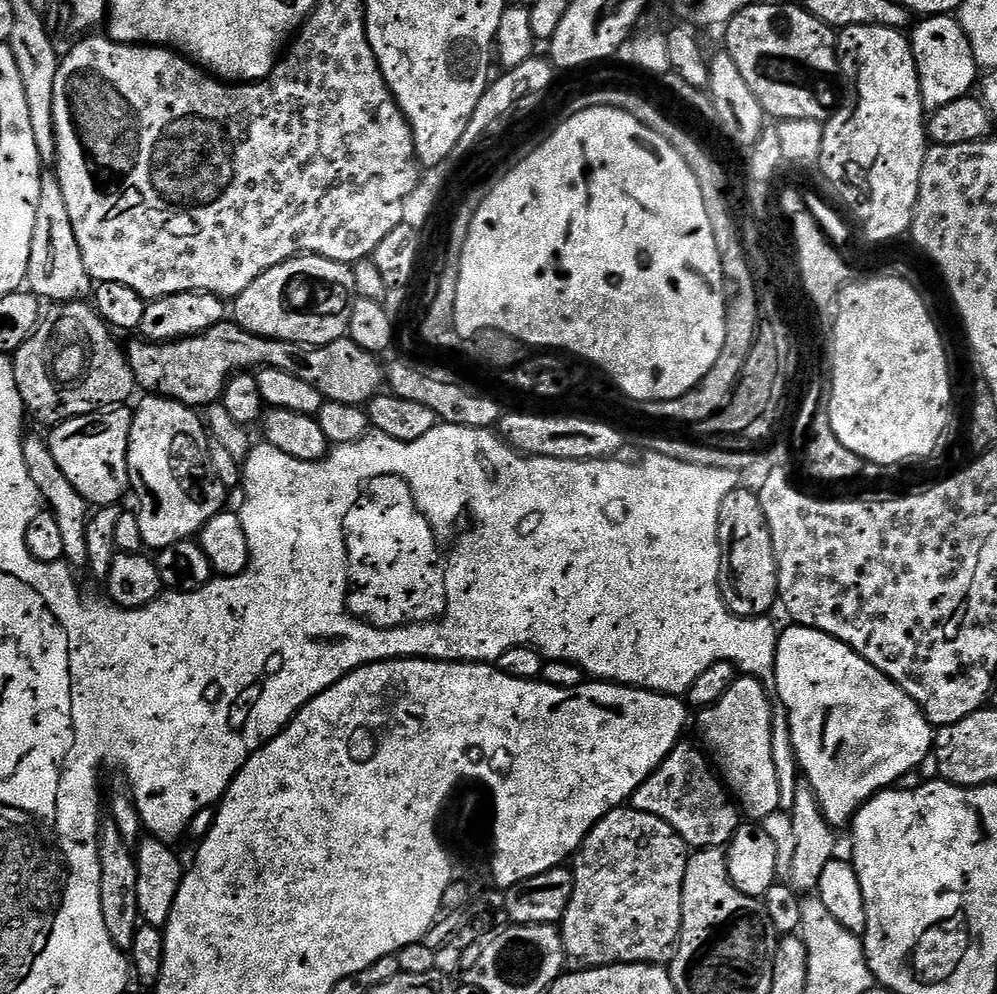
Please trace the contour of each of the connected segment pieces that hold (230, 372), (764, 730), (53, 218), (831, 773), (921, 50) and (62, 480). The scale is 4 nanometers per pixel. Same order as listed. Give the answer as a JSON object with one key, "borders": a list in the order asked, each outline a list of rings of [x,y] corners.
{"borders":[[[[234,322],[216,324],[210,330],[188,336],[185,340],[149,342],[136,338],[132,345],[127,345],[126,355],[136,383],[141,389],[145,388],[145,393],[177,400],[193,410],[204,410],[217,403],[233,376],[261,368],[286,370],[286,374],[294,374],[294,378],[302,378],[302,382],[314,386],[325,400],[357,406],[367,405],[374,399],[386,380],[382,364],[380,368],[381,357],[375,352],[362,350],[362,346],[350,339],[329,344],[295,344],[255,336]]],[[[741,675],[722,694],[716,704],[699,709],[700,736],[704,739],[703,747],[707,755],[714,761],[719,775],[722,777],[735,803],[742,809],[743,815],[752,822],[762,822],[770,814],[781,811],[780,787],[778,786],[778,770],[774,770],[774,750],[772,749],[772,700],[761,681],[752,676]]],[[[44,170],[40,173],[40,181],[42,190],[38,198],[38,210],[34,214],[34,234],[30,242],[30,262],[26,277],[27,291],[44,302],[52,300],[56,304],[74,304],[87,301],[93,295],[94,281],[86,270],[86,262],[82,262],[82,250],[78,250],[78,238],[74,238],[74,222],[70,222],[70,210],[66,207],[66,198],[62,198],[60,180],[55,171]]],[[[788,626],[788,629],[779,633],[776,642],[776,678],[774,681],[776,687],[775,695],[786,706],[788,711],[788,725],[790,726],[790,734],[792,735],[792,745],[796,751],[796,762],[800,766],[803,779],[810,782],[814,790],[822,814],[832,827],[840,830],[842,826],[851,825],[855,815],[860,811],[868,800],[872,797],[891,789],[893,786],[899,785],[907,772],[912,772],[924,759],[929,759],[930,753],[934,748],[934,728],[924,717],[924,709],[918,702],[914,702],[914,698],[910,698],[910,694],[906,694],[906,690],[902,690],[891,678],[886,674],[882,674],[882,670],[878,670],[874,666],[870,666],[870,662],[866,662],[866,658],[862,658],[850,646],[846,646],[846,642],[842,642],[838,638],[834,638],[830,634],[820,632],[816,628],[802,628],[799,626]]],[[[955,15],[924,16],[921,21],[916,29],[915,27],[911,29],[910,43],[918,70],[918,82],[924,107],[935,110],[942,106],[950,106],[950,102],[958,102],[958,98],[969,95],[975,84],[977,87],[978,69],[974,50],[970,50],[970,38],[966,38],[960,21]]],[[[42,435],[24,436],[22,442],[22,458],[26,458],[26,470],[30,474],[30,478],[34,478],[34,486],[38,486],[41,501],[46,505],[47,511],[58,522],[58,530],[62,530],[62,546],[64,547],[64,560],[67,561],[73,569],[87,569],[87,526],[90,519],[90,505],[88,501],[82,498],[82,494],[70,482],[70,478],[66,478],[66,474],[62,474],[62,469],[58,466],[54,454],[50,450],[47,439]]]]}

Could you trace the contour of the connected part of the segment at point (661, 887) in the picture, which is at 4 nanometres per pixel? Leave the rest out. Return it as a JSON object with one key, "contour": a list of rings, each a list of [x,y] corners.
{"contour":[[[631,806],[607,812],[588,831],[574,857],[574,894],[564,911],[564,919],[558,925],[567,967],[585,972],[615,964],[667,965],[680,942],[682,882],[686,882],[689,855],[690,849],[684,839],[662,818],[642,814]]]}

